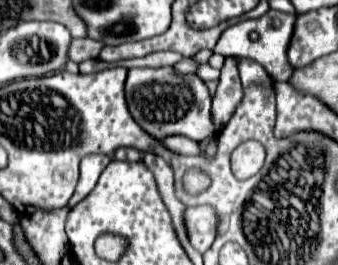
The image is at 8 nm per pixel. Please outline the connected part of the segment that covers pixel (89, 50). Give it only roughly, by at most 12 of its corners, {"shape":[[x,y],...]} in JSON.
{"shape":[[72,40],[68,58],[74,62],[98,58],[102,42]]}

